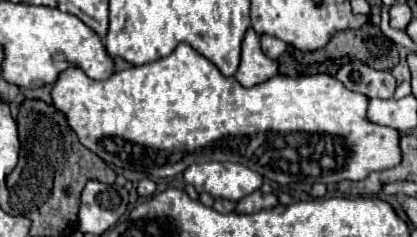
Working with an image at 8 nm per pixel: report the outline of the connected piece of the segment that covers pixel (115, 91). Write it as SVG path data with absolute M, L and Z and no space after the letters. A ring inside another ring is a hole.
M179 44L173 54L149 64L113 72L107 80L91 80L79 66L69 66L59 72L51 98L85 148L107 164L137 170L151 178L175 176L195 162L215 160L247 166L277 184L337 184L341 180L357 182L367 178L369 172L399 164L399 132L367 122L367 98L347 90L333 76L289 78L277 74L263 84L243 88L235 78L225 78L211 60L189 44Z

